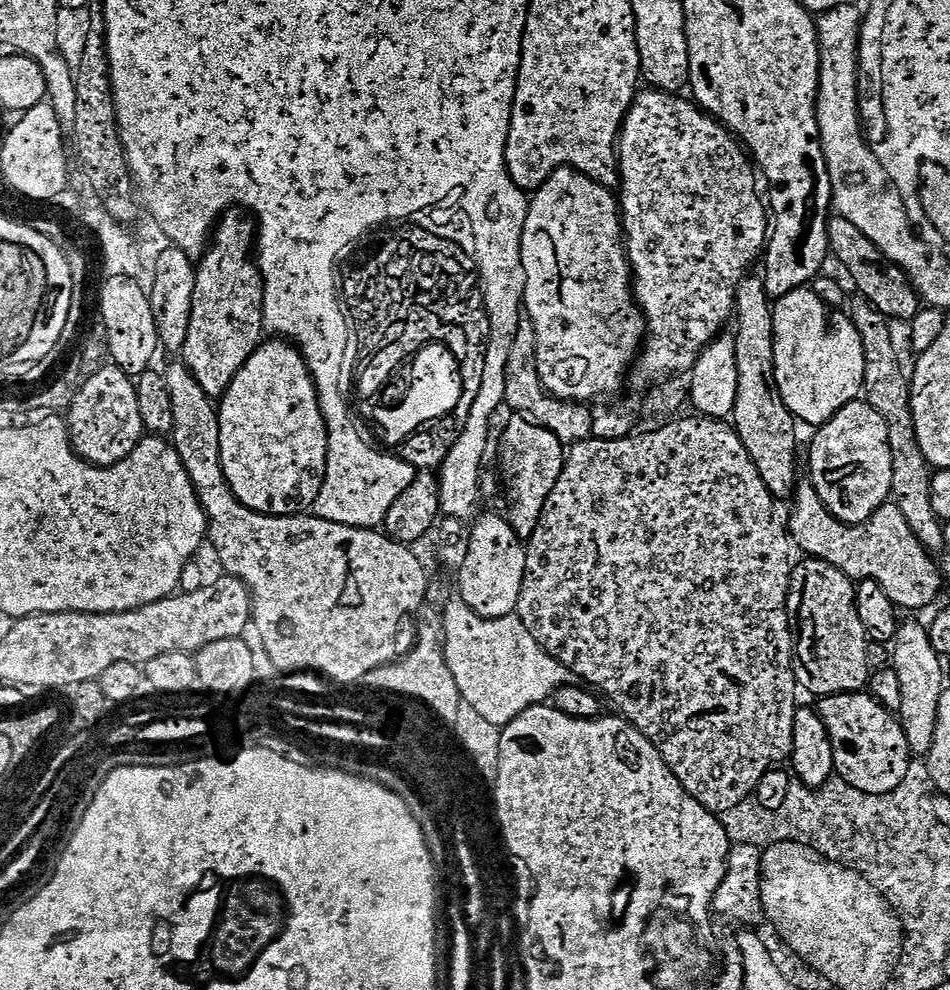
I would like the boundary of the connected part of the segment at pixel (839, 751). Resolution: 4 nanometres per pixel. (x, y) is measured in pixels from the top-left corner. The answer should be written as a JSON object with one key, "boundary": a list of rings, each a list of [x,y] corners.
{"boundary":[[[867,691],[820,696],[818,702],[818,715],[835,748],[835,775],[854,790],[862,790],[871,796],[884,796],[888,792],[897,791],[906,770],[914,764],[899,719]]]}

